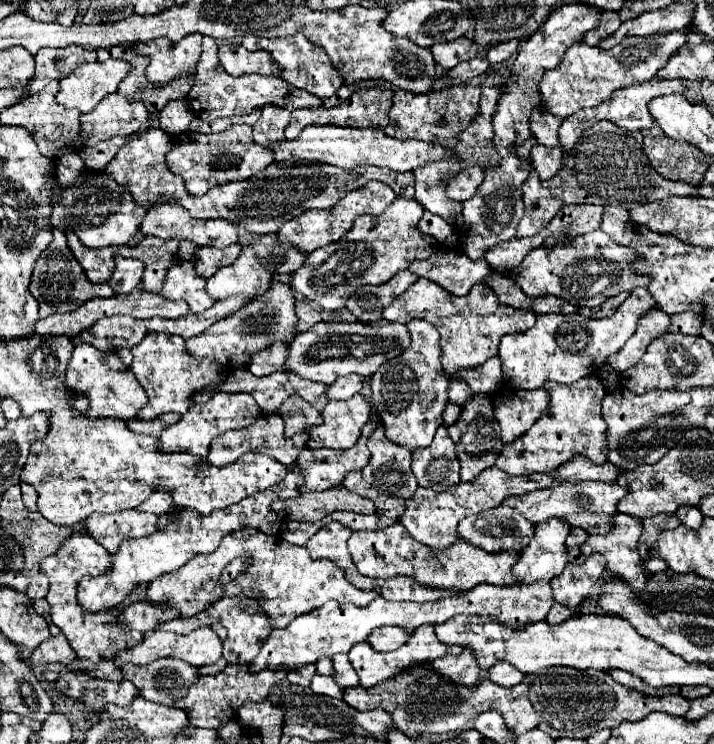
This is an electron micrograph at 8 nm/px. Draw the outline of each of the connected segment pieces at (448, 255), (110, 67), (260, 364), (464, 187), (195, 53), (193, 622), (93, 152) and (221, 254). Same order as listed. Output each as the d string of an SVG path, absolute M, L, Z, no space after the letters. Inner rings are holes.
M440 249L428 261L414 261L408 269L452 295L466 295L472 285L482 283L490 273L486 259L470 259L452 249Z
M108 59L106 63L78 65L68 77L60 81L56 95L58 103L82 113L92 111L106 95L116 93L118 83L128 75L130 65L120 59Z
M276 341L276 345L270 345L268 349L254 353L248 371L256 377L266 377L276 371L284 371L284 361L288 359L288 345L282 341Z
M480 167L464 169L460 175L456 175L448 183L446 193L448 193L448 197L452 197L456 201L466 201L476 193L476 189L480 187L482 181L484 181L484 171Z
M198 33L188 35L178 43L158 39L158 41L132 45L136 53L150 57L150 65L146 67L146 77L150 83L156 85L164 85L170 79L184 77L188 75L188 71L194 71L200 59L200 47L202 47L202 35Z
M224 597L220 601L216 601L214 605L210 605L204 613L198 613L194 617L182 617L182 619L174 619L168 623L162 623L158 629L162 631L174 631L180 635L186 635L198 627L204 625L214 625L214 623L222 623L227 630L227 638L224 641L224 659L228 663L252 663L254 657L260 651L260 645L264 643L264 639L268 637L268 633L272 631L270 619L264 613L264 610L255 599L247 597Z
M112 137L108 141L100 141L94 147L84 147L80 151L80 157L90 171L102 171L108 165L108 161L120 151L120 145L124 145L124 141L128 141L128 139Z
M230 245L226 249L214 249L214 247L200 247L198 259L194 261L198 273L202 277L212 277L220 267L226 267L234 263L234 259L240 255L240 245Z

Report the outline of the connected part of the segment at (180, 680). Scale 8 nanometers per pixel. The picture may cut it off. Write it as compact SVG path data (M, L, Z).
M160 659L144 667L126 667L128 669L124 671L124 677L140 689L140 695L162 705L174 705L174 701L178 697L184 697L188 693L188 687L200 677L198 667L176 659Z

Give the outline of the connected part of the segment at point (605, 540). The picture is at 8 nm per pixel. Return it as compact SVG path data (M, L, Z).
M616 515L614 517L616 525L612 527L612 531L608 535L590 535L588 541L582 545L582 553L584 555L592 555L592 553L602 553L606 557L606 567L616 573L618 577L622 577L624 581L630 583L632 589L642 591L646 581L650 579L650 571L646 571L644 561L638 553L638 539L642 535L642 519L638 517L630 517L630 515Z

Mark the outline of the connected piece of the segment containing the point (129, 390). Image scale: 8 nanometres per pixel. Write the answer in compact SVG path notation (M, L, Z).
M78 345L72 353L72 359L66 369L66 385L72 393L88 397L90 409L88 417L114 417L114 419L136 419L140 409L148 403L144 387L136 381L130 367L126 367L120 357L112 351L98 351L92 345Z

